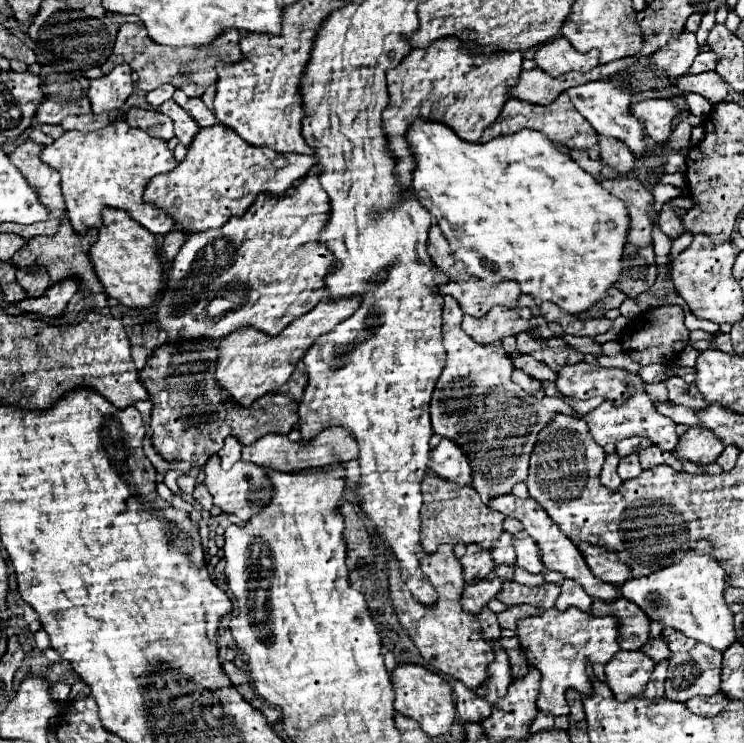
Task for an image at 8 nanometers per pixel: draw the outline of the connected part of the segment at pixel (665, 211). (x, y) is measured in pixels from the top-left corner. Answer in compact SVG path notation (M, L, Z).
M664 205L662 211L660 211L660 219L658 219L658 225L660 229L668 235L668 237L680 237L684 233L684 225L682 221L674 215L674 209L670 205Z

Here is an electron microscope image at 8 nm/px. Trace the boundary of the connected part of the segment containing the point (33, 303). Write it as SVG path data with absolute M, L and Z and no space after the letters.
M68 277L66 281L58 281L58 283L50 285L42 297L26 297L26 299L18 301L16 305L28 313L40 313L40 315L54 317L64 311L70 297L78 291L78 287L80 287L78 279Z

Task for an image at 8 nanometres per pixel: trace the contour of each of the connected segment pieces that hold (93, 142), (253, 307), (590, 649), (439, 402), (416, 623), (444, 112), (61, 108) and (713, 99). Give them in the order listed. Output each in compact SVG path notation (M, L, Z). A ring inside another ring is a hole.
M114 121L94 133L66 131L52 145L44 147L40 157L62 177L60 185L66 211L78 233L86 233L88 227L100 227L104 207L124 209L136 223L154 235L166 235L174 229L174 221L162 209L152 207L142 199L142 191L154 175L168 173L178 165L166 141L154 139L142 129L130 127L126 121Z
M312 167L304 181L298 187L290 187L284 195L260 195L242 217L232 217L222 229L212 229L210 233L188 237L174 257L170 271L166 273L164 289L156 299L156 323L158 329L166 333L166 343L182 343L182 339L198 339L200 335L208 341L218 341L246 327L254 327L274 337L288 323L310 311L318 301L306 301L308 295L300 293L322 289L322 279L334 265L330 251L318 241L318 231L324 227L328 211L330 203L326 191L318 183L318 169ZM218 297L226 297L232 305L218 317L210 317L208 305Z
M542 609L540 615L524 617L518 621L516 629L522 647L526 649L528 663L542 673L540 691L538 691L538 709L552 713L552 715L568 715L568 703L564 701L566 689L576 689L582 695L588 695L592 691L590 679L586 677L586 665L584 659L590 659L594 667L594 675L604 681L604 665L614 657L614 653L620 651L618 645L618 619L616 617L594 617L580 609L566 609L558 611Z
M444 295L442 337L446 365L432 393L430 417L434 433L452 439L470 457L474 473L472 485L482 501L488 503L490 497L510 493L514 483L526 481L528 457L538 431L554 417L554 413L572 415L572 409L560 397L544 397L542 405L528 405L526 393L512 381L506 381L508 353L502 343L494 341L490 345L478 345L462 331L460 319L462 307L454 297Z
M440 545L436 553L428 553L420 559L420 567L426 571L430 583L438 593L438 601L434 609L426 609L426 605L418 605L410 591L404 587L404 581L398 573L398 563L394 555L388 553L388 591L392 607L400 619L400 625L410 633L412 641L416 643L420 655L444 675L460 679L466 687L476 689L486 679L486 665L494 659L492 647L482 639L480 625L472 613L466 613L460 605L460 593L464 587L464 575L458 557L454 555L452 545Z
M442 37L432 41L426 49L412 49L396 69L386 73L390 105L382 113L382 123L392 155L398 163L396 175L406 189L410 189L410 171L414 169L414 159L406 145L404 133L414 117L442 121L454 129L458 137L476 143L482 131L500 115L504 101L518 83L522 73L520 51L496 51L492 55L484 55L476 53L476 49L478 45L474 41Z
M80 97L80 103L56 103L56 101L44 99L42 105L38 105L38 113L34 115L34 119L38 123L58 125L64 117L80 115L80 113L90 113L88 97Z
M686 73L686 75L678 77L676 87L680 91L698 93L698 95L706 97L710 103L720 103L728 95L728 85L722 81L722 77L718 77L718 73L700 73L700 75Z

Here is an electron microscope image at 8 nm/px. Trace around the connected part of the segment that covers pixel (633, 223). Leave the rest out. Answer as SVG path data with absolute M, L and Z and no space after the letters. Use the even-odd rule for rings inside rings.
M618 177L618 179L604 179L600 185L610 191L614 197L622 199L630 211L630 229L628 229L628 241L646 247L652 245L650 229L652 229L652 193L632 177Z

